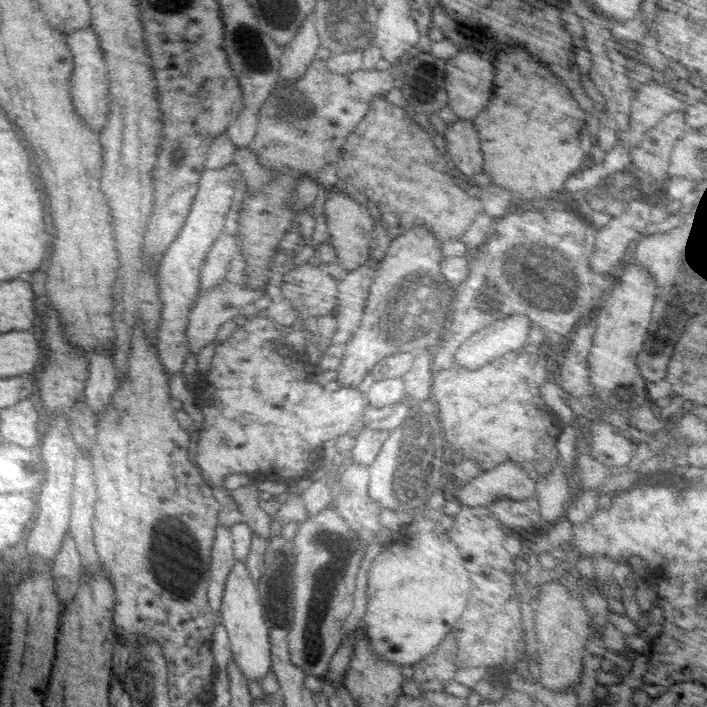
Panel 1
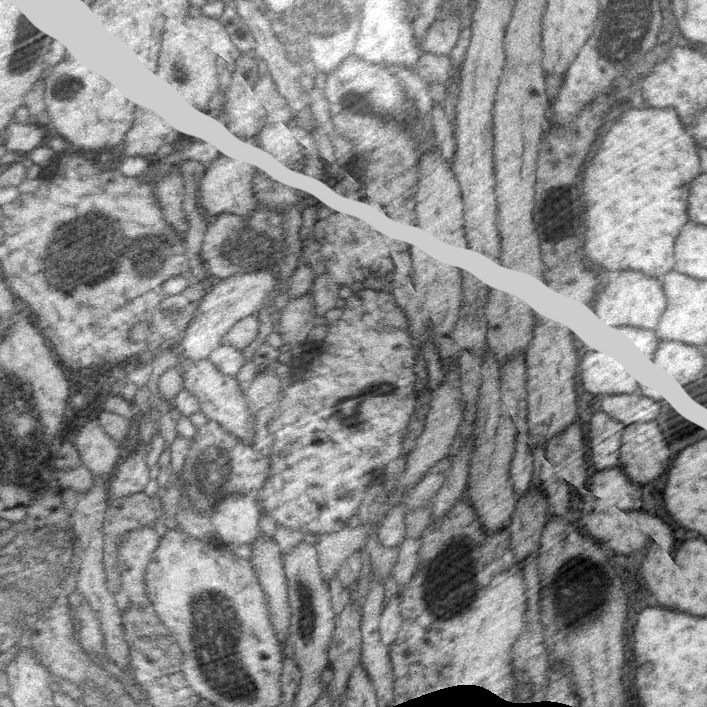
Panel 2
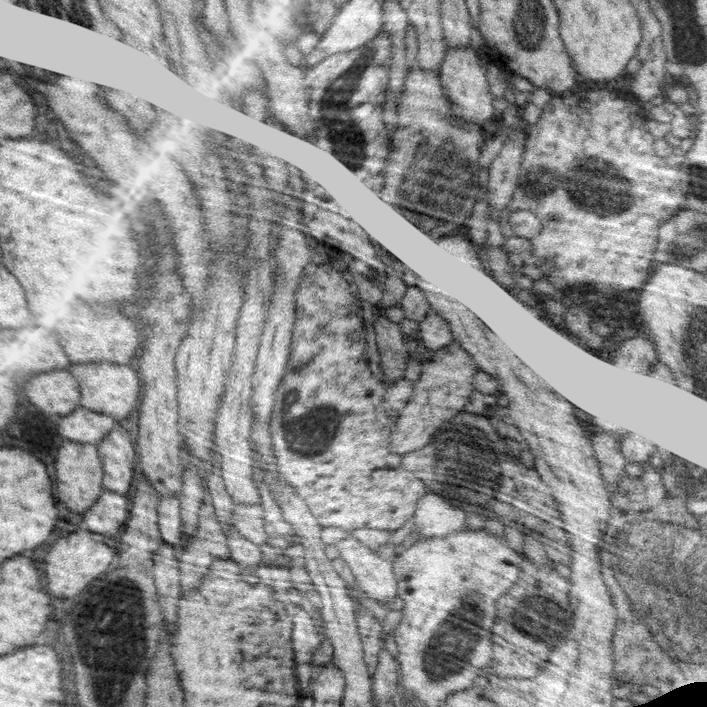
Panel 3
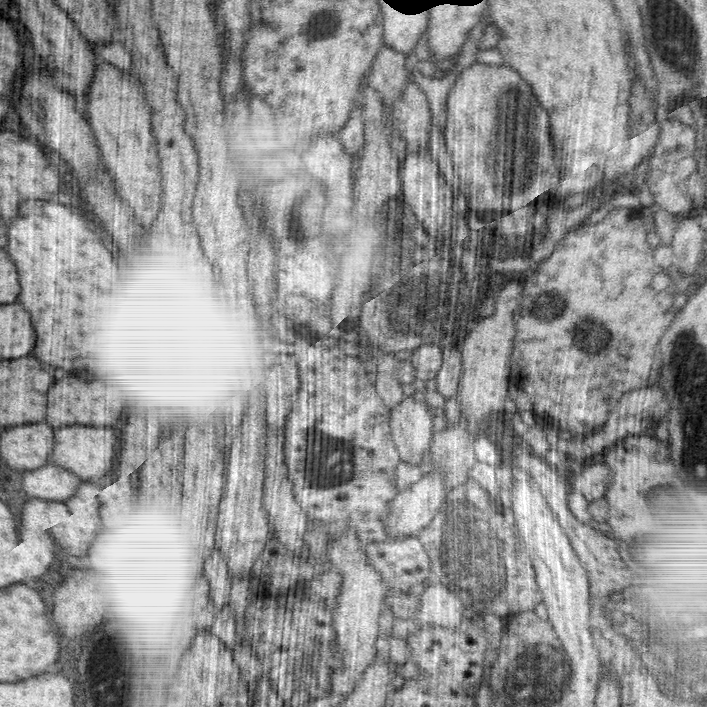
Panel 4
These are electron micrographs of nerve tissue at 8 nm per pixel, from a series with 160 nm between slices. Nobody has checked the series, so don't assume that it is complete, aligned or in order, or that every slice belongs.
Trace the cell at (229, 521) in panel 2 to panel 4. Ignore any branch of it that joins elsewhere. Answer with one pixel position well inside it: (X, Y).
(440, 606)

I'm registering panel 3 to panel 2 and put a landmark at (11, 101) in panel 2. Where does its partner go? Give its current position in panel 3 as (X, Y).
(675, 45)

